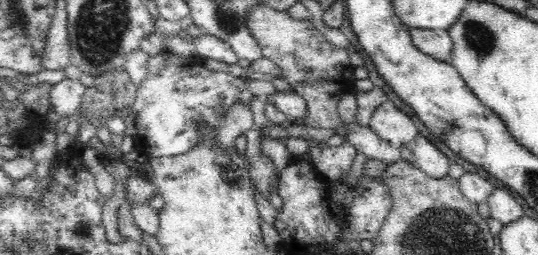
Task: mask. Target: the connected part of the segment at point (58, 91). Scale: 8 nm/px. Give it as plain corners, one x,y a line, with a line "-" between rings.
63,78
50,90
50,108
63,119
74,119
74,114
79,109
85,86
78,79

